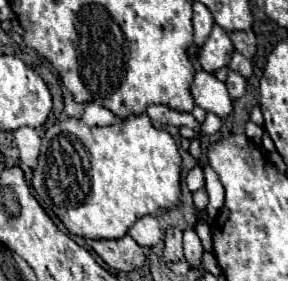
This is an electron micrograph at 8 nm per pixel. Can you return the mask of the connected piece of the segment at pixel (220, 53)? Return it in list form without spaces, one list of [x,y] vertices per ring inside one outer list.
[[[214,26],[212,34],[208,36],[204,48],[200,50],[200,64],[206,72],[216,72],[230,64],[230,58],[234,54],[234,46],[230,42],[230,36],[220,26]]]

